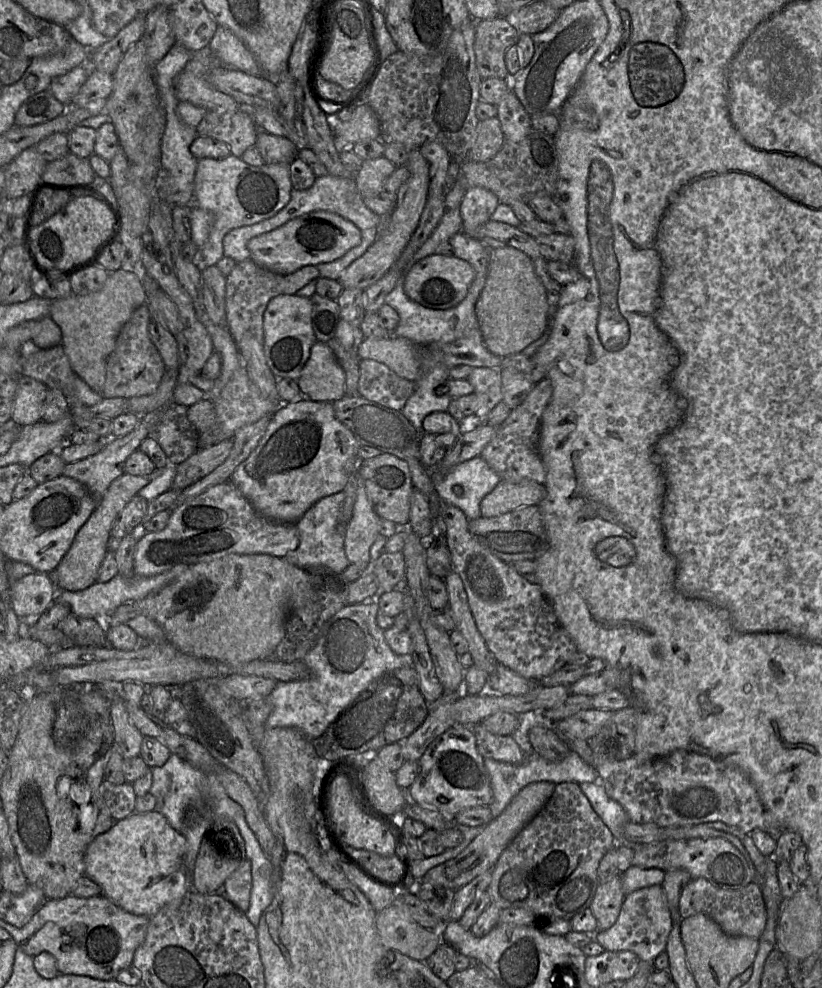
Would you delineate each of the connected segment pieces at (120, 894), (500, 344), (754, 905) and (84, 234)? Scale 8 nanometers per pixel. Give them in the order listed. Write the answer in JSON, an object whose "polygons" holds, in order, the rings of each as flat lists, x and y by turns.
{"polygons":[[[156,810,134,812,127,818,115,821,112,828,97,836,87,847,84,855,85,875,98,884,101,895,123,910,145,917,156,914,165,905,180,899,192,890,191,872,186,865,187,841,167,819]],[[512,246,490,247,486,284,475,306,486,348,501,358,522,353,542,336,546,329,547,311,546,290,535,272,533,260]],[[691,878,681,892,679,914,686,919,696,914,704,914,716,922,728,935,748,937,759,941,766,923,767,912,759,882,754,881,739,890,721,889,704,878]],[[84,193,69,198,68,203,59,212,30,231,32,250,39,263,48,268,67,268,74,263,83,261,91,256,97,247,114,231,117,224,117,213,110,202,101,202]]]}

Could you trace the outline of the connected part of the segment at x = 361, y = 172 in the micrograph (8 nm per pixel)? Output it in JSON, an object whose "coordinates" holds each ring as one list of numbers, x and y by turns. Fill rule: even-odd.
{"coordinates":[[384,156,365,160,354,176,362,198,373,198,380,194,386,179,395,169,396,166]]}

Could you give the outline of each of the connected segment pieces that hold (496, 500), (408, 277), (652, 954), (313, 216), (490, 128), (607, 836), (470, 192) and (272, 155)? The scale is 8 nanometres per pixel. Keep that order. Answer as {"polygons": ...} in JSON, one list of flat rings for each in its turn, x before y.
{"polygons":[[[500,480,480,503,481,517,497,517,510,511,538,505,546,496,546,488,535,481,512,483]],[[431,254,415,264,404,275,404,291,413,301,432,309,449,309,467,295,475,271,466,260,452,255]],[[653,885,626,895,615,924,607,930,597,931,593,939,607,951,631,951,641,962,652,964,657,956,665,952,672,926,664,891,660,885]],[[318,210,303,214,284,225,253,237,248,242,250,256,258,265,278,274,290,274,306,265,332,262,360,244,361,230,340,215]],[[497,116,479,121,468,158,475,162,487,161,498,153,504,142,504,134]],[[562,782,557,784,551,798,539,813,511,841,498,858,495,866,492,868,492,880,487,888,491,898,491,903,495,904,500,909,522,908,532,912,536,916,553,916,570,921,574,916,590,907,598,887,599,863,604,855,615,845,616,842,613,834,598,814,593,810,590,801,582,792,580,785,576,782]],[[482,187,468,188,459,204,462,232,474,231,486,223,499,204,493,192]],[[259,130,255,146,264,164,291,163,298,157,297,146,287,137,277,136]]]}

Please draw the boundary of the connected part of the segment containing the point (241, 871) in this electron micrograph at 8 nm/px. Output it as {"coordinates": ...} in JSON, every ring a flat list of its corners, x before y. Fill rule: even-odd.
{"coordinates":[[244,859,226,879,221,892,238,910,246,912,250,905,251,887,251,863]]}

